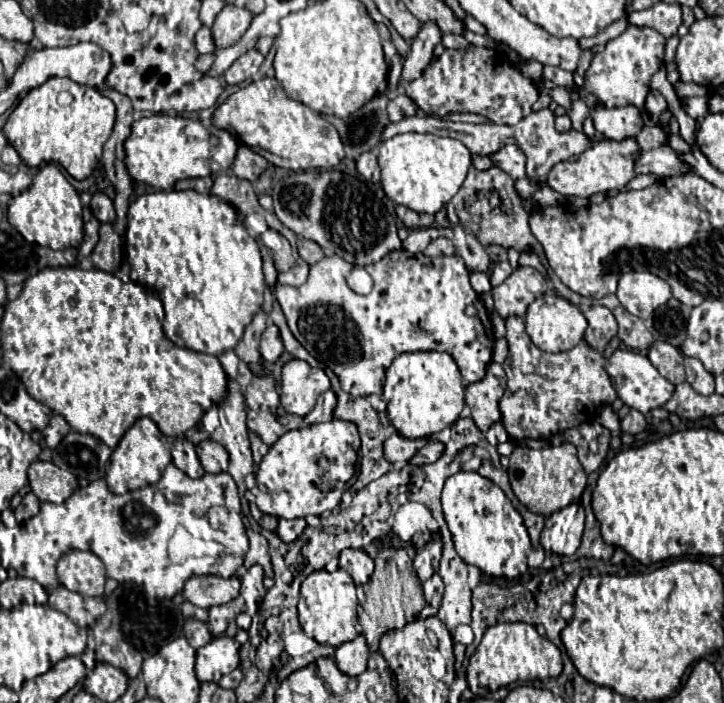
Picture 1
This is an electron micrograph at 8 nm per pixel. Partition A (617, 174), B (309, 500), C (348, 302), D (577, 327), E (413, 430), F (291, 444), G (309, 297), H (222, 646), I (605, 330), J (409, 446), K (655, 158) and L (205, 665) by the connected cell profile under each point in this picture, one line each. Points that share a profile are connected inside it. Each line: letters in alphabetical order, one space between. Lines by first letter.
A
B F
C G
D
E
H L
I
J
K

